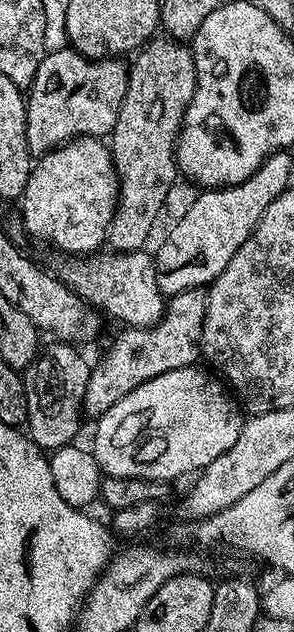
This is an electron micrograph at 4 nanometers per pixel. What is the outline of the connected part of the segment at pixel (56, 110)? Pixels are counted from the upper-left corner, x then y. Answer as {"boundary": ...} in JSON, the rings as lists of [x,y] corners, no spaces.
{"boundary":[[[63,49],[47,51],[36,69],[36,77],[25,92],[26,97],[26,137],[31,156],[41,157],[57,147],[63,147],[71,139],[83,137],[106,137],[116,125],[120,105],[124,105],[124,93],[128,89],[130,76],[127,64],[121,58],[85,59],[79,51]]]}

